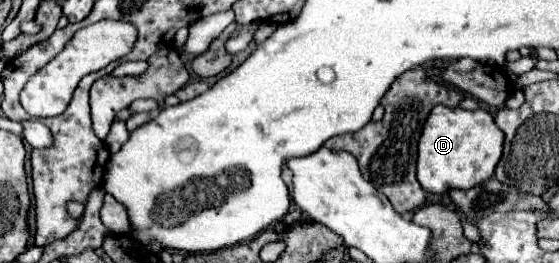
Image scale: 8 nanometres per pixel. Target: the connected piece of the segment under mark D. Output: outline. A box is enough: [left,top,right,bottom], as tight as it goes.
[417,106,503,194]

